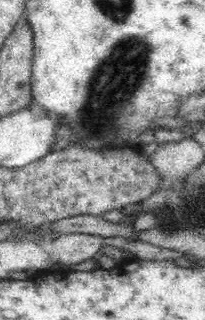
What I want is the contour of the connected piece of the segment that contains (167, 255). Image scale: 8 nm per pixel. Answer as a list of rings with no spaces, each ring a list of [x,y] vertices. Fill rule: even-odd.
[[[106,237],[103,238],[103,244],[114,246],[114,248],[128,250],[128,252],[133,254],[134,258],[140,260],[166,260],[172,262],[184,257],[183,252],[168,250],[162,248],[162,246],[154,246],[154,244],[142,242],[142,240],[128,240],[122,237]]]

